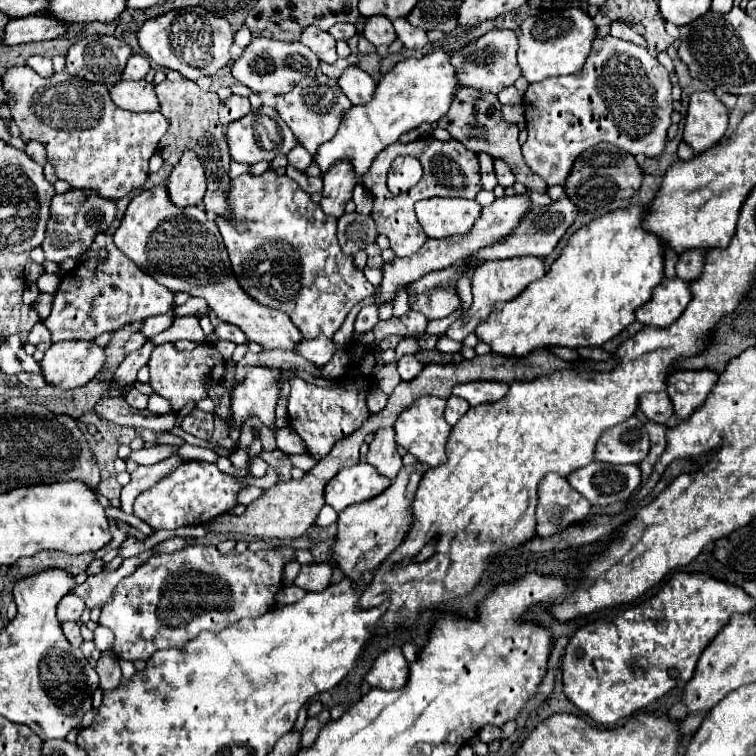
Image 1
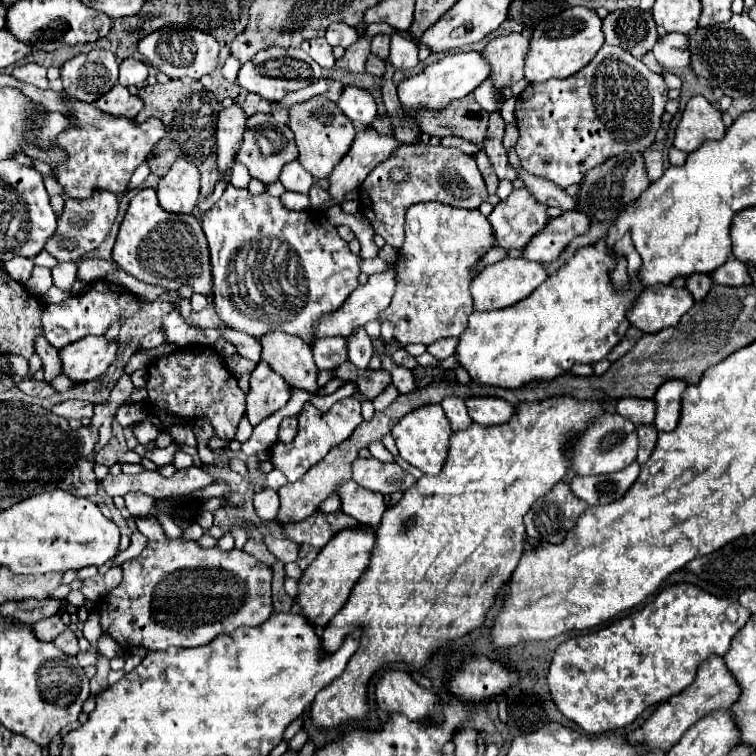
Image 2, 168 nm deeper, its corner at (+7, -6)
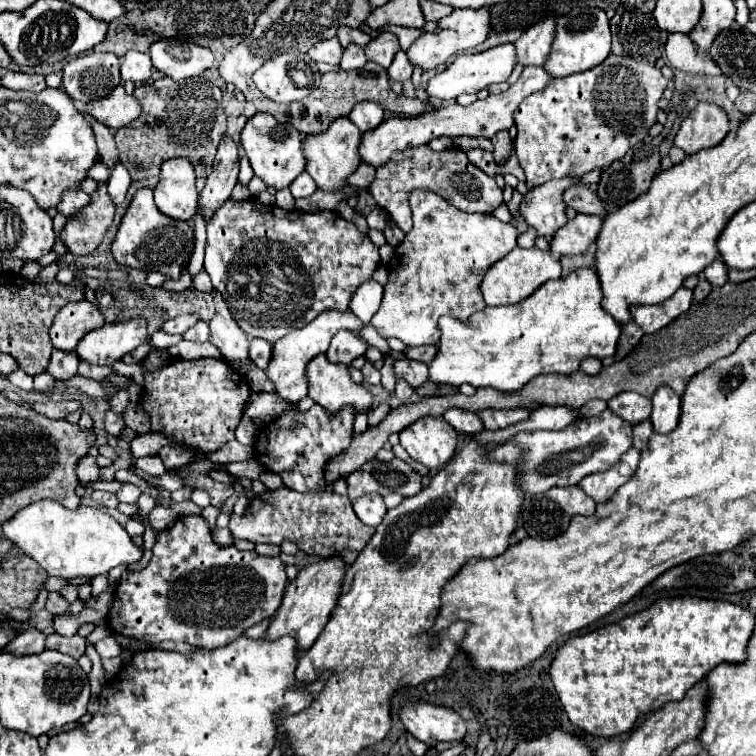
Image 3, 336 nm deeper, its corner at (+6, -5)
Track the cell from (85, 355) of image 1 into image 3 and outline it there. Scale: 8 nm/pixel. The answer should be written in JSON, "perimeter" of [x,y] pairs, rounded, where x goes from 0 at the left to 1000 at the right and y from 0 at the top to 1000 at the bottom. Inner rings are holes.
{"perimeter":[[[173,419],[115,440],[107,448],[107,456],[102,456],[102,467],[107,478],[118,478],[120,483],[147,483],[192,451],[194,425],[189,419]]]}

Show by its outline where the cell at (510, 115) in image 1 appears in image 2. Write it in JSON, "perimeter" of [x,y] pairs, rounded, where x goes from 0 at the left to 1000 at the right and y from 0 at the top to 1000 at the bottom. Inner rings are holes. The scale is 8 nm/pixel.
{"perimeter":[[[651,148],[648,151],[648,172],[646,172],[646,185],[640,190],[640,201],[646,204],[651,222],[656,228],[656,233],[661,238],[680,238],[683,235],[683,225],[675,220],[672,206],[669,206],[669,196],[664,190],[667,183],[667,156],[661,153],[661,148]]]}

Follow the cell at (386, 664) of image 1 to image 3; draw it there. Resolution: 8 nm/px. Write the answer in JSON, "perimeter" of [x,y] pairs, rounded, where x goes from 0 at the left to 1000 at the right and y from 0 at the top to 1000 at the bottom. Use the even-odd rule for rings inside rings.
{"perimeter":[[[538,927],[528,948],[538,967],[565,988],[575,988],[581,980],[602,980],[615,975],[615,954],[591,935]]]}

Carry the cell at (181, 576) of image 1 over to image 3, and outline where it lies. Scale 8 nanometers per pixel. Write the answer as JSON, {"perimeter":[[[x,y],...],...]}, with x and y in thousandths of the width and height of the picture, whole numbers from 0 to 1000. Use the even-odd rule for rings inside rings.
{"perimeter":[[[242,681],[229,697],[210,702],[197,747],[187,755],[165,755],[144,808],[144,832],[171,845],[189,845],[202,853],[213,848],[245,848],[269,858],[298,856],[319,843],[337,824],[356,819],[374,792],[380,774],[377,747],[369,737],[345,737],[337,729],[292,724],[279,713],[279,700],[266,681]]]}

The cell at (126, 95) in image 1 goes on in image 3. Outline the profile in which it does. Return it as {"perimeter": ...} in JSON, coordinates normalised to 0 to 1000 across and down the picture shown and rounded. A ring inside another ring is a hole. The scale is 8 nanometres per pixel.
{"perimeter":[[[157,112],[142,128],[128,131],[128,134],[118,134],[118,139],[112,139],[112,147],[126,160],[155,173],[155,171],[171,165],[173,160],[179,160],[184,155],[187,139],[176,126],[165,123],[163,112]]]}

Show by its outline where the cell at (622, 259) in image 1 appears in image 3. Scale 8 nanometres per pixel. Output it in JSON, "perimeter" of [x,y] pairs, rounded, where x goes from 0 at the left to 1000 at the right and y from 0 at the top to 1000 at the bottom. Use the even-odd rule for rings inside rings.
{"perimeter":[[[771,353],[750,364],[747,369],[724,372],[705,388],[705,393],[697,393],[694,398],[684,403],[671,406],[642,406],[639,411],[626,414],[618,427],[602,422],[602,419],[583,419],[581,435],[583,448],[578,454],[578,467],[567,485],[567,504],[578,509],[597,509],[607,512],[612,507],[634,512],[652,512],[657,517],[684,517],[692,509],[697,509],[705,499],[721,496],[721,493],[758,493],[766,488],[766,480],[776,472],[811,472],[813,459],[821,443],[821,433],[816,425],[795,406],[795,377],[790,369],[790,361],[784,353]]]}

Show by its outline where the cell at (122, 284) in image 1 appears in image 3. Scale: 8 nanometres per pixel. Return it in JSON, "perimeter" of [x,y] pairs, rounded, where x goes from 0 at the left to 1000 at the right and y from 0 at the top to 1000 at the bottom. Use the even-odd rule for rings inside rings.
{"perimeter":[[[118,398],[86,403],[65,435],[73,462],[99,464],[102,454],[123,435],[136,433],[136,417],[128,403]]]}

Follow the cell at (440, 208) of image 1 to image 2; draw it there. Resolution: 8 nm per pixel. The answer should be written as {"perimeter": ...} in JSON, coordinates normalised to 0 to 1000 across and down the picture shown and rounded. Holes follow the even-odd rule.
{"perimeter":[[[558,267],[542,272],[537,280],[537,317],[524,344],[526,378],[519,392],[519,402],[500,423],[519,426],[521,447],[532,455],[558,452],[566,458],[590,444],[608,444],[619,429],[619,418],[624,415],[624,394],[619,384],[624,370],[622,354],[651,328],[651,323],[651,299],[646,299],[646,291],[632,278],[601,275],[585,267]]]}

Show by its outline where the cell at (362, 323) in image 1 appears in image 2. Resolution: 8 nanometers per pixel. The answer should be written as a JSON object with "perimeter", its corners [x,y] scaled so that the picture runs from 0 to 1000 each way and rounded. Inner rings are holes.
{"perimeter":[[[471,434],[458,447],[458,460],[460,460],[460,476],[471,487],[487,487],[487,479],[495,468],[495,458],[492,458],[492,450],[481,434]]]}

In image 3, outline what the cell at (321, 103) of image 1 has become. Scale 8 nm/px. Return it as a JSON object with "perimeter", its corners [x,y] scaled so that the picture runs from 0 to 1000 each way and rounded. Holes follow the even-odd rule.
{"perimeter":[[[459,155],[446,157],[438,163],[438,168],[430,176],[406,179],[401,192],[403,192],[403,208],[406,208],[406,229],[417,237],[425,253],[448,255],[462,247],[459,234],[467,231],[478,218],[478,205],[475,205],[478,173],[472,171],[472,165],[467,165]]]}

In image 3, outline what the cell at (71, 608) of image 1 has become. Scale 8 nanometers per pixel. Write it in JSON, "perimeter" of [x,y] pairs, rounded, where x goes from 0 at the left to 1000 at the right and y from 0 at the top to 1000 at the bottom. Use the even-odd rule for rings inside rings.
{"perimeter":[[[36,832],[28,835],[4,861],[17,866],[44,866],[44,864],[54,864],[57,858],[60,858],[60,840],[49,832]]]}

